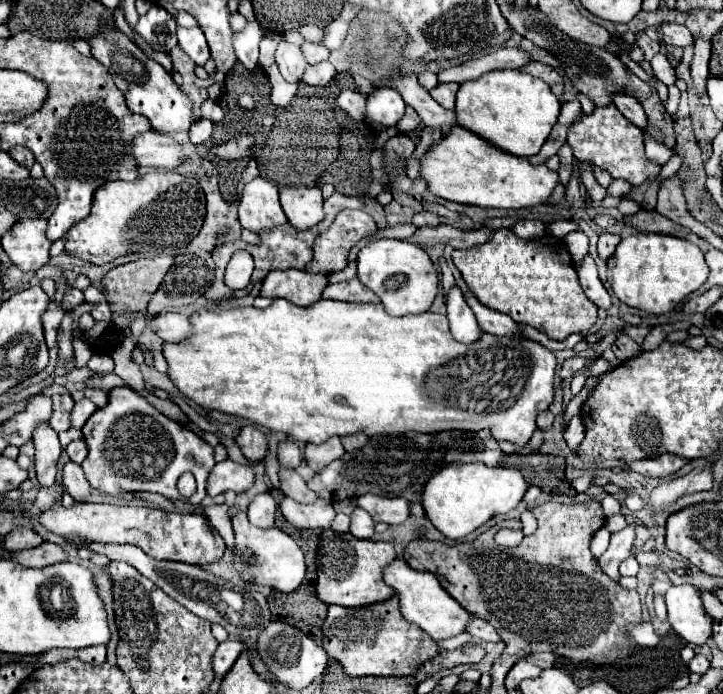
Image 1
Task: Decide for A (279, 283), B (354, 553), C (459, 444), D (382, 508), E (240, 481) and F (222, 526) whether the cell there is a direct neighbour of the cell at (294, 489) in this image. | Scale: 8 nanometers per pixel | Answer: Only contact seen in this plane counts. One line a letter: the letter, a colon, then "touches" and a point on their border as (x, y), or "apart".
A: apart
B: apart
C: touches (311, 490)
D: apart
E: apart
F: apart

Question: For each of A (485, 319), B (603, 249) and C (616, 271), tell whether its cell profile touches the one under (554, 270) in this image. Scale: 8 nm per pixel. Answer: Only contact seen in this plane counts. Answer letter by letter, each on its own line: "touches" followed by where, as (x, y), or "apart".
A: touches (492, 308)
B: apart
C: apart

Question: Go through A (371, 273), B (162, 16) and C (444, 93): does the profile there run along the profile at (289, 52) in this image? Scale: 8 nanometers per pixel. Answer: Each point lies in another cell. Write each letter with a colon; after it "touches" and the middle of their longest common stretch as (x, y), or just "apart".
A: apart
B: apart
C: apart

